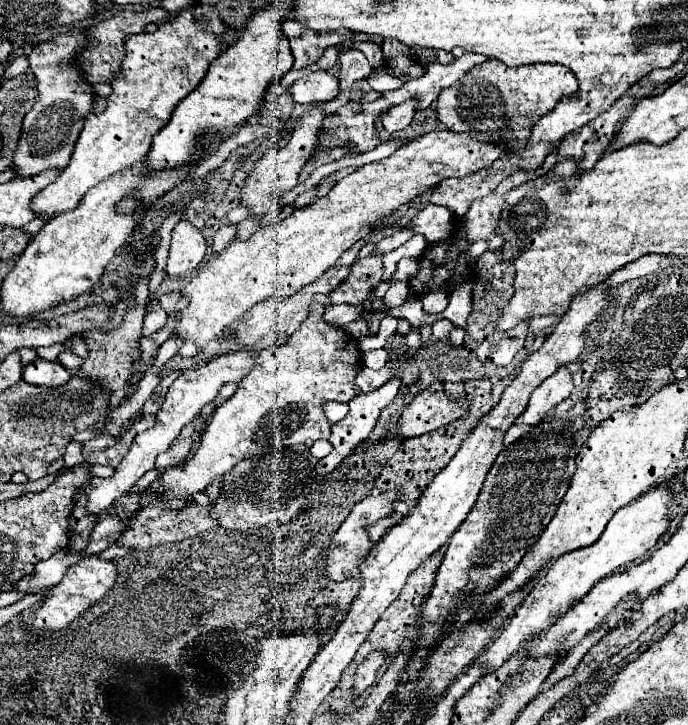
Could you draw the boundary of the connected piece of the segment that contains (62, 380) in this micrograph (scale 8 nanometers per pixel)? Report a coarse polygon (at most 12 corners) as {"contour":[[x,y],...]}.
{"contour":[[37,359],[23,369],[23,381],[61,387],[71,373],[57,361]]}

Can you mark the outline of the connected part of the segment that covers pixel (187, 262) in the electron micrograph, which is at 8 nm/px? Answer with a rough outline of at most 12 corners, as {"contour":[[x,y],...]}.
{"contour":[[191,221],[173,229],[167,273],[185,275],[205,257],[207,241]]}

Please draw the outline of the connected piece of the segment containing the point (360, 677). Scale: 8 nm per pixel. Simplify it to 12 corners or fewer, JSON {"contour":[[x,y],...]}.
{"contour":[[373,651],[357,667],[355,693],[375,683],[385,651]]}

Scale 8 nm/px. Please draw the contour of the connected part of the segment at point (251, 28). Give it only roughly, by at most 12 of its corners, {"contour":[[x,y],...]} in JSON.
{"contour":[[289,3],[239,43],[155,135],[145,173],[195,167],[239,133],[293,67]]}

